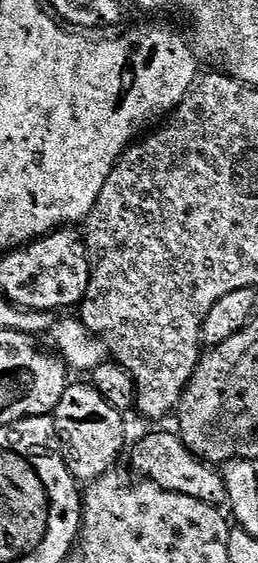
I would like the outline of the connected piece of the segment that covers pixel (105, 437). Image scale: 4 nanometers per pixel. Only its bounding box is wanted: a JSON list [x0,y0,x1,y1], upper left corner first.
[53,382,125,485]

